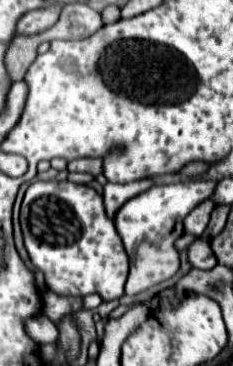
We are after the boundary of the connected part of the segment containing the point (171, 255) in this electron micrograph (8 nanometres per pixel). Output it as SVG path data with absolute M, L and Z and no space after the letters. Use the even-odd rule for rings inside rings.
M185 180L177 184L161 184L127 200L115 214L115 228L125 242L129 254L129 276L125 282L125 294L135 296L163 280L169 280L179 270L179 252L175 240L183 234L185 216L207 196L213 194L215 180Z

